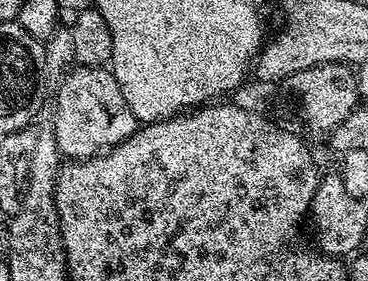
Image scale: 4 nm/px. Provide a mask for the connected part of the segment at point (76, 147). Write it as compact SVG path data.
M75 65L57 90L56 98L58 103L54 102L52 106L56 142L59 144L59 152L70 160L96 158L131 138L140 125L132 108L128 108L128 100L124 100L124 92L120 92L120 84L113 73L101 66Z

